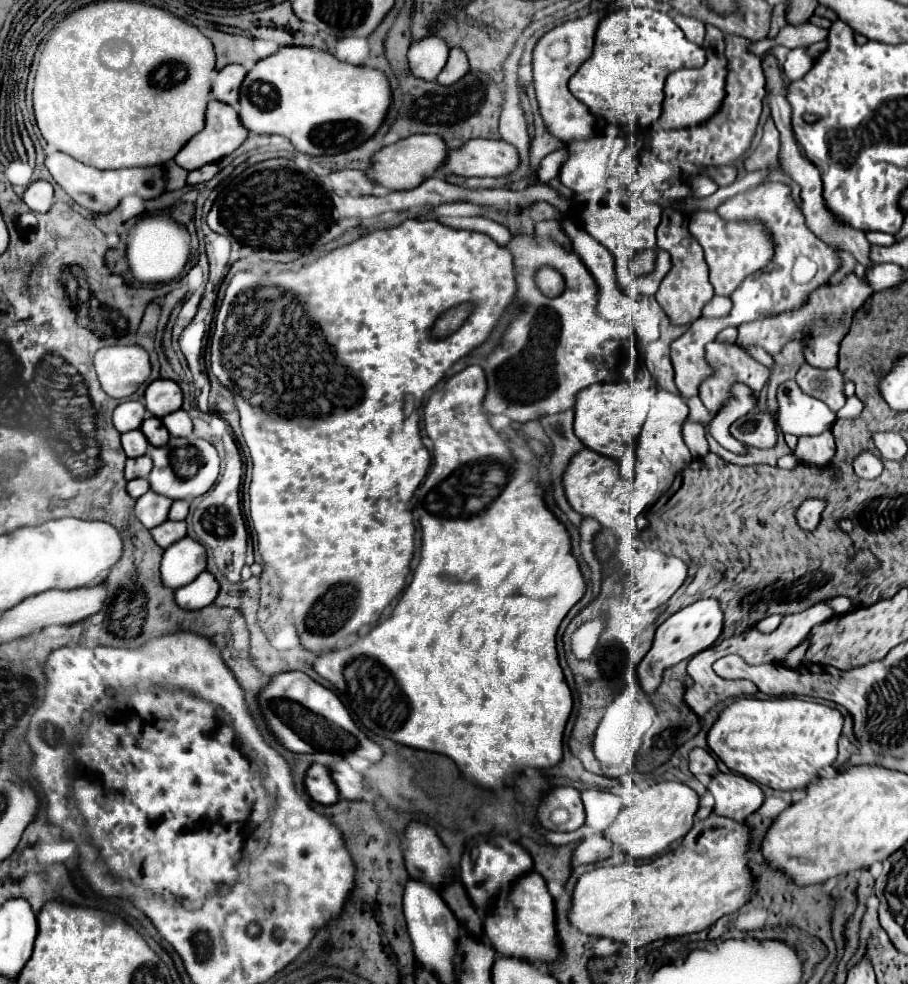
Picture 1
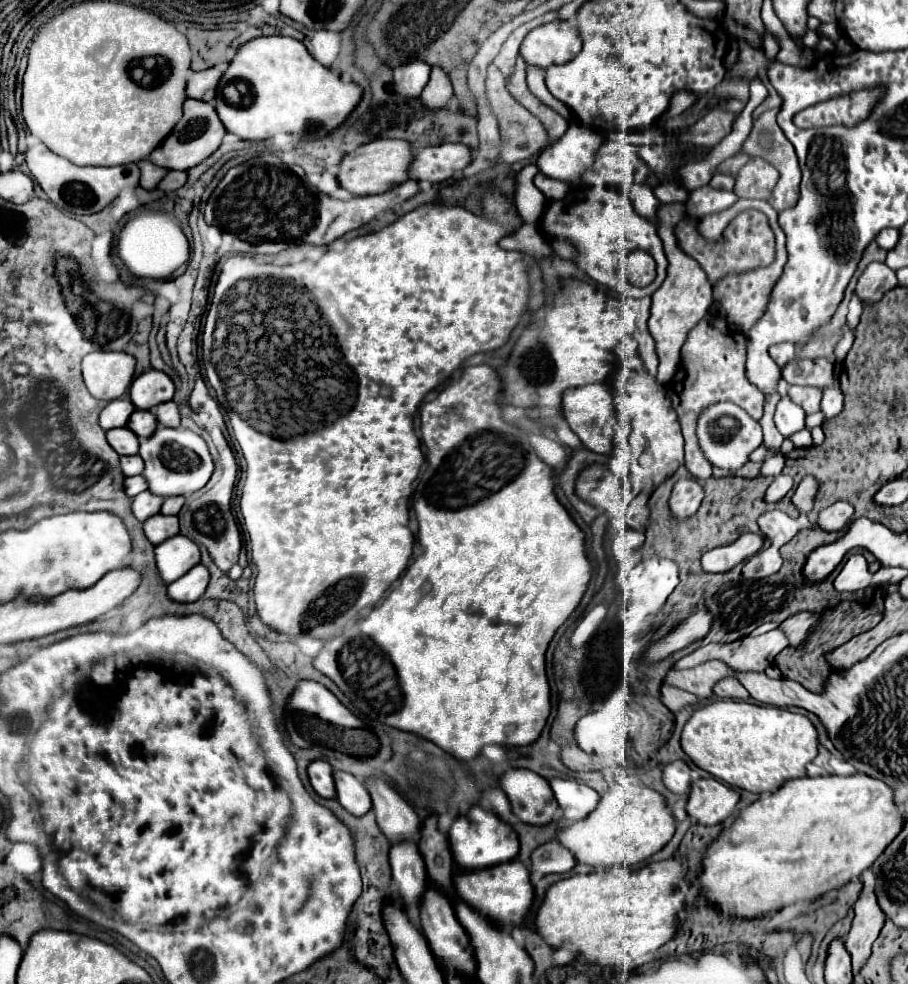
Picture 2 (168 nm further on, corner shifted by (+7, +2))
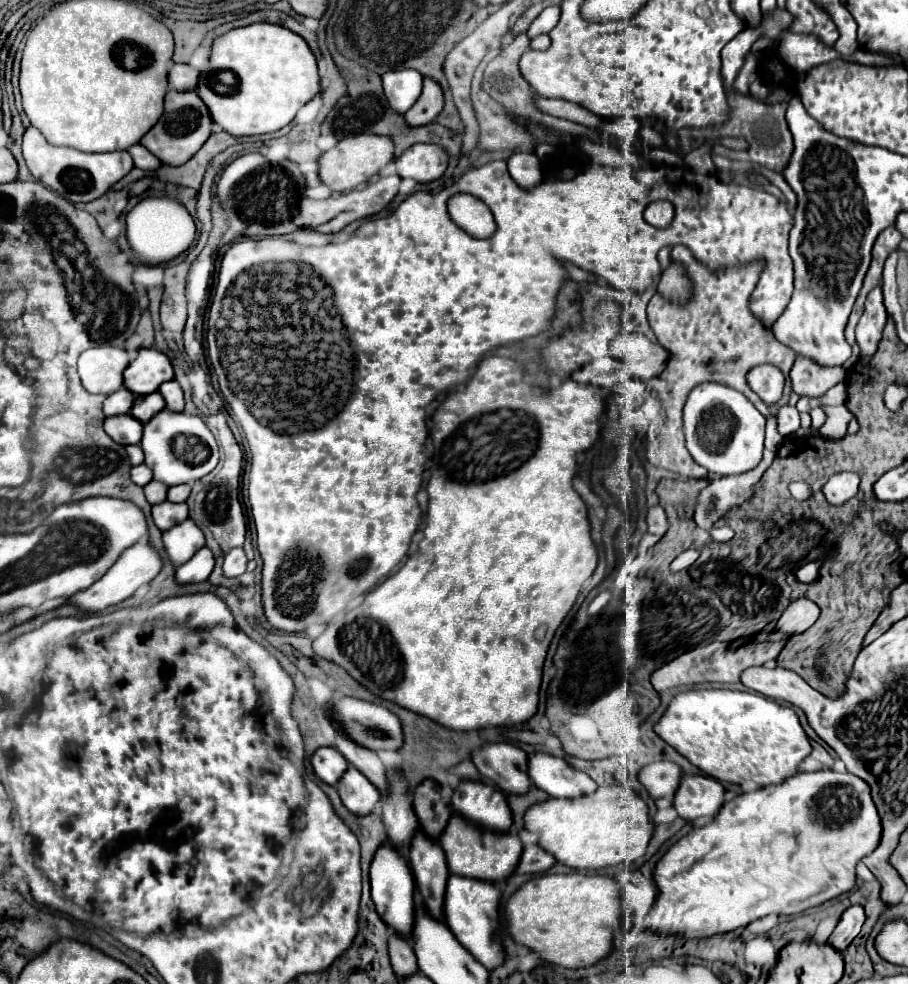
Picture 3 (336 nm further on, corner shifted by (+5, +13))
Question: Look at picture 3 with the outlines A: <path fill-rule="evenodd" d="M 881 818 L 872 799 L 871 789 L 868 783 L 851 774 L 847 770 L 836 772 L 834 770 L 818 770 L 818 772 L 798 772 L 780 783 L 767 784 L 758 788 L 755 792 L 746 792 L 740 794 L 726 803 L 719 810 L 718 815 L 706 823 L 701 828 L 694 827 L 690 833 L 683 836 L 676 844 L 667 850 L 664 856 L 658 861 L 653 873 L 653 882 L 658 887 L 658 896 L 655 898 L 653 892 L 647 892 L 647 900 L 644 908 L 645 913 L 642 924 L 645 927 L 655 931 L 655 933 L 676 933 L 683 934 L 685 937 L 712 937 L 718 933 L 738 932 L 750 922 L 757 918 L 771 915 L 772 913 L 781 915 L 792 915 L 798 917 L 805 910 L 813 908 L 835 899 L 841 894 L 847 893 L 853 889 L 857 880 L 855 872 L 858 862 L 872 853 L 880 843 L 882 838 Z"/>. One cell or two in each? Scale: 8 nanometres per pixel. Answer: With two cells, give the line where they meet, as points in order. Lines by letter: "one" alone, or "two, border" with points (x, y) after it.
A: one

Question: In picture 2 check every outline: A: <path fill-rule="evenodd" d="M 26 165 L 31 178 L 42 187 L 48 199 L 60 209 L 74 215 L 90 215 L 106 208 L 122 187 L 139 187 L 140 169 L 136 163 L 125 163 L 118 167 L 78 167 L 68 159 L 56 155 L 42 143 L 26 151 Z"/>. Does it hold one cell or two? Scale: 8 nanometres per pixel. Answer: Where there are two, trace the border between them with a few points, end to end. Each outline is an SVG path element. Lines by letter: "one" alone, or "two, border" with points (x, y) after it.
A: one

